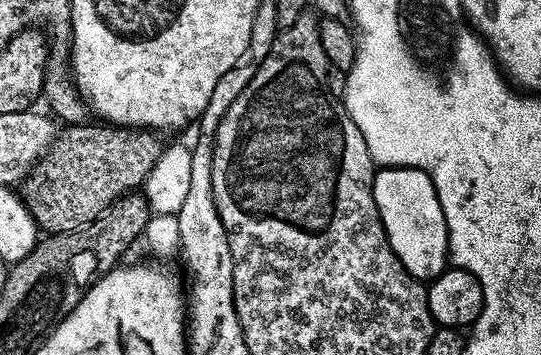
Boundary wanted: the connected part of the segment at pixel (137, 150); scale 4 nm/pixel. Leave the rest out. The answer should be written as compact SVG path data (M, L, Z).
M105 123L96 124L69 125L62 133L60 130L53 144L41 154L36 165L25 176L19 189L19 196L34 217L38 230L52 235L75 233L79 229L84 229L110 205L114 205L120 197L124 197L130 191L140 190L145 180L149 178L149 172L160 159L163 142L157 138L160 136L156 132L142 131L136 127L110 127Z

